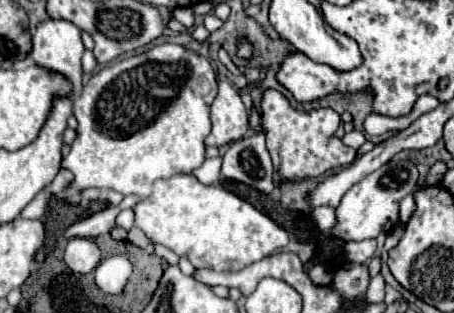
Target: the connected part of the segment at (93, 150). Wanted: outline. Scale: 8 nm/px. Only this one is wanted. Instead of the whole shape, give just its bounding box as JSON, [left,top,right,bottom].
[60,44,216,204]

